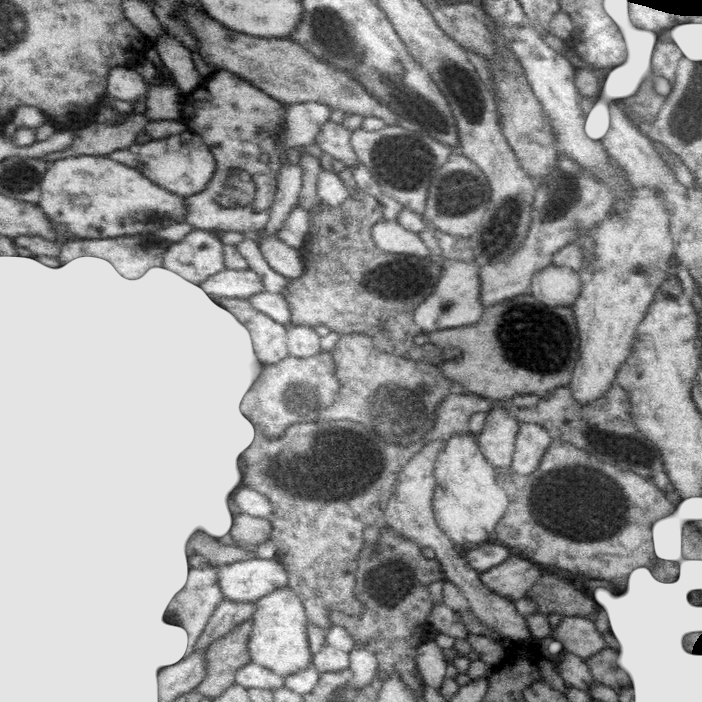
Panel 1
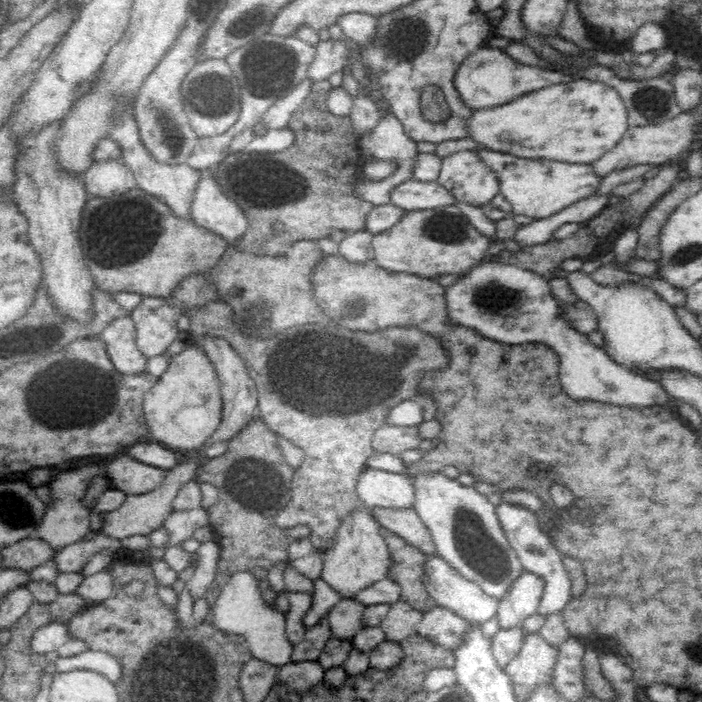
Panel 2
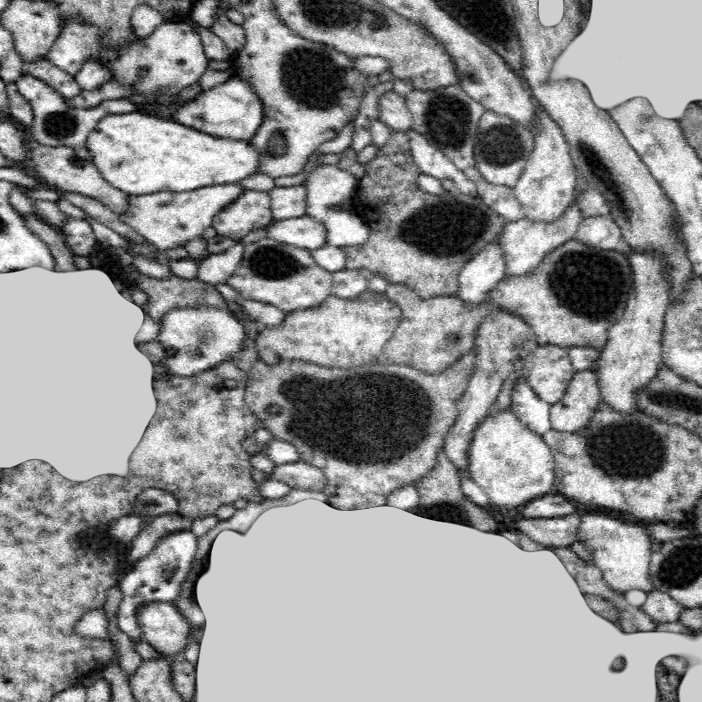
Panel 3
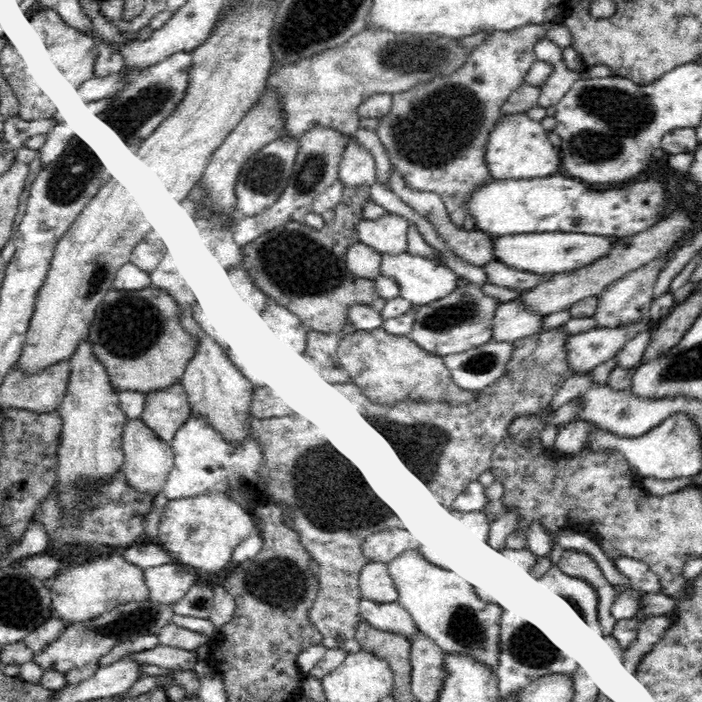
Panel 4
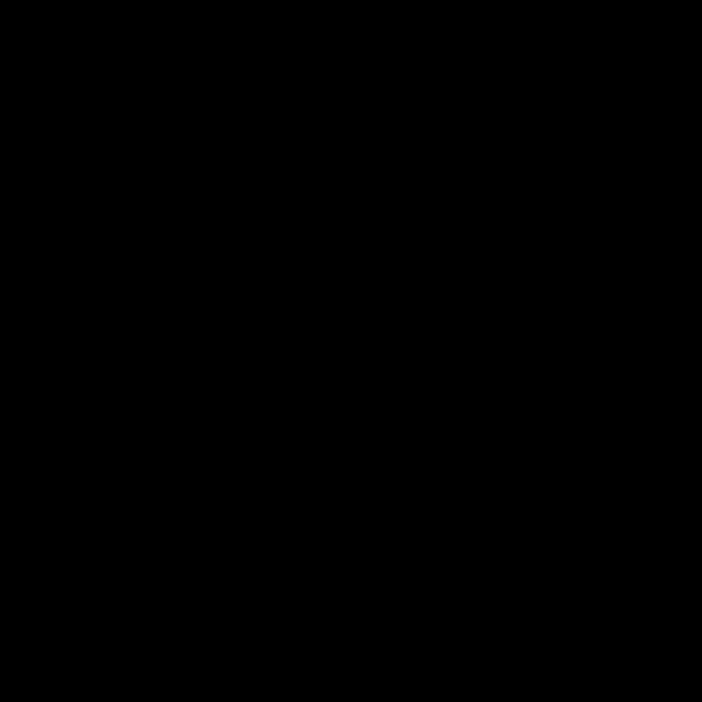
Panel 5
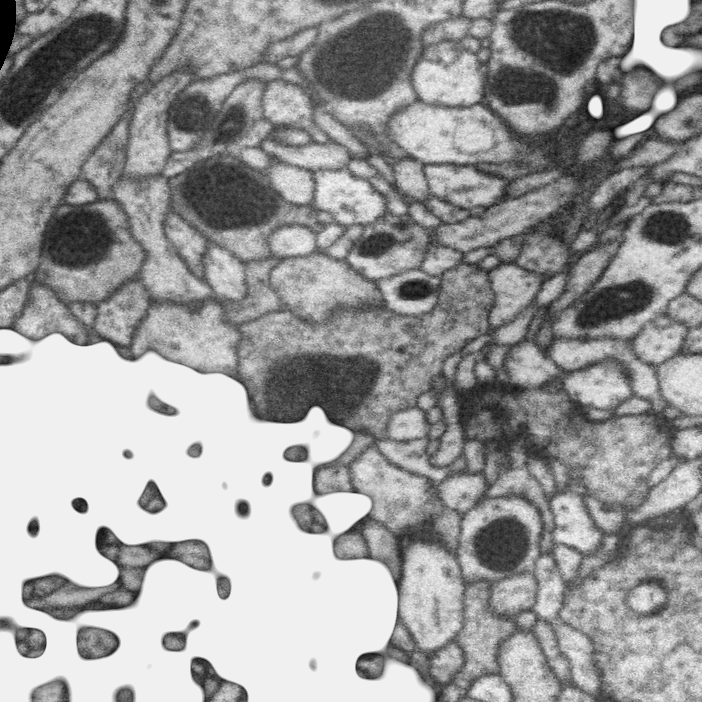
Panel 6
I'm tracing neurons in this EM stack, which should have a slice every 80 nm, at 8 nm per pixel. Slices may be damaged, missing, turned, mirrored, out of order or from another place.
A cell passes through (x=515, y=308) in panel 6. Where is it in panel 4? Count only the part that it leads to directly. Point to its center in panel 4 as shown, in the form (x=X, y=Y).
(x=589, y=349)

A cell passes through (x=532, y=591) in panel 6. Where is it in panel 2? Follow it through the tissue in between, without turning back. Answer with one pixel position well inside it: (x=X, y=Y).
(x=522, y=601)

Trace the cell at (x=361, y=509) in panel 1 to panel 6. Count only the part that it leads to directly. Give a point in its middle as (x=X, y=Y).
(x=352, y=373)

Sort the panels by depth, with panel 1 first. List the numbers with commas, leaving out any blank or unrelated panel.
1, 2, 3, 4, 6

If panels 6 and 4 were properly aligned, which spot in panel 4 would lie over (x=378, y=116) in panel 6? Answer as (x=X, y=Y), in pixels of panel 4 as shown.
(x=441, y=189)

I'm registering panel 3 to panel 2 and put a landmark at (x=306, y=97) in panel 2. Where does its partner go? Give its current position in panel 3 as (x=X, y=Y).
(x=406, y=141)

